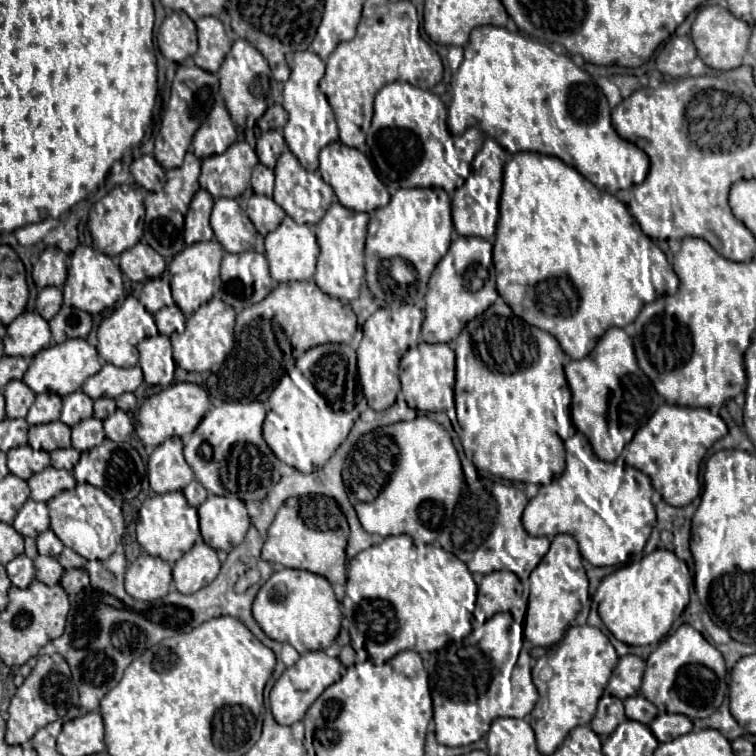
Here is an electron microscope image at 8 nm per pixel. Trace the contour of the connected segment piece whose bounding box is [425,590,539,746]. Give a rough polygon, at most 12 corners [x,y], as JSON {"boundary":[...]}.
{"boundary":[[523,590],[425,660],[439,744],[477,742],[539,694]]}

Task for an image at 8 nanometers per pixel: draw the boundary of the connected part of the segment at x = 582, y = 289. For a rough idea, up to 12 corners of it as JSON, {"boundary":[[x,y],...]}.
{"boundary":[[563,160],[505,164],[501,296],[573,360],[675,294],[623,202]]}

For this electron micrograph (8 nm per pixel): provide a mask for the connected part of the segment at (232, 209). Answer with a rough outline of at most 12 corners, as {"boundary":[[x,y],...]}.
{"boundary":[[217,198],[215,238],[227,252],[251,250],[257,231],[233,198]]}

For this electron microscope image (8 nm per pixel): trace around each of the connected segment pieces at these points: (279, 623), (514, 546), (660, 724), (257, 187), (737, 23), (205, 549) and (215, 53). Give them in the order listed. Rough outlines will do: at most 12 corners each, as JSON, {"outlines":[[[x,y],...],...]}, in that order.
{"outlines":[[[273,572],[253,600],[271,640],[329,648],[341,604],[319,574]],[[511,483],[465,490],[445,550],[471,572],[519,580],[551,542],[521,524],[527,496]],[[659,714],[651,732],[659,742],[693,730],[687,716]],[[257,164],[251,176],[255,194],[273,196],[273,170]],[[701,6],[697,56],[715,70],[741,66],[751,26],[727,8]],[[199,540],[173,566],[175,588],[193,594],[219,574],[217,552]],[[213,16],[199,18],[195,64],[217,72],[231,50],[225,28]]]}

